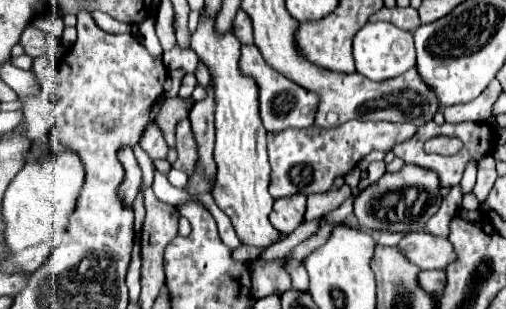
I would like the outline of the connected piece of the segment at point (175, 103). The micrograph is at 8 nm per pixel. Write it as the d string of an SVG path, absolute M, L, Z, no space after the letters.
M180 97L164 99L164 103L162 103L162 107L156 115L156 123L162 127L164 137L166 137L170 147L174 145L174 127L176 127L176 123L188 115L192 105L194 105L194 99L180 99Z

